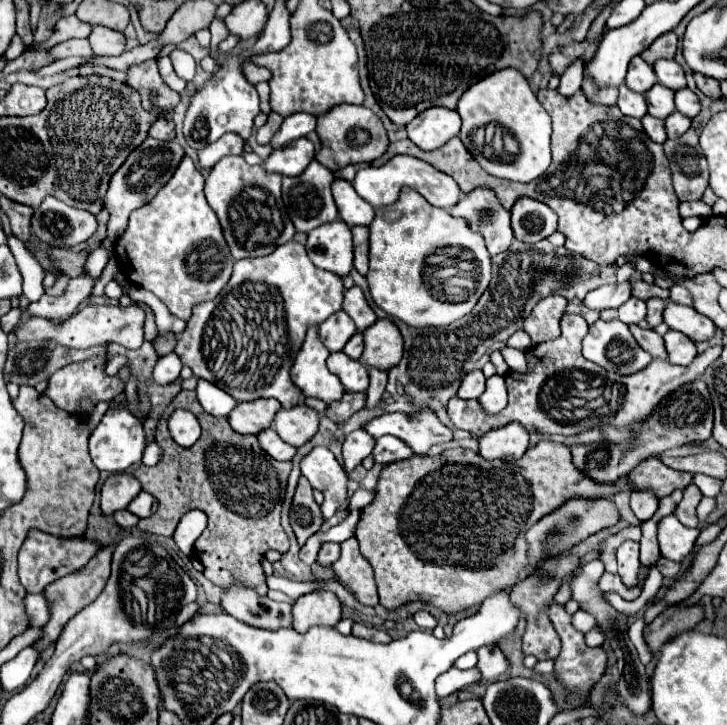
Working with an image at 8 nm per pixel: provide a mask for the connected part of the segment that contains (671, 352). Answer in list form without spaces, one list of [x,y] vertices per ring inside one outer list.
[[[668,330],[664,334],[664,346],[668,352],[668,362],[670,364],[678,364],[678,366],[688,366],[692,358],[696,358],[696,344],[692,340],[688,340],[688,336],[684,336],[682,332],[674,332]]]

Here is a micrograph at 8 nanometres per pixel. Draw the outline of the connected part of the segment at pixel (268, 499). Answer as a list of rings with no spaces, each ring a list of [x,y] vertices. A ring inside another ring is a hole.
[[[182,390],[164,410],[156,426],[156,442],[164,450],[162,462],[156,466],[138,466],[134,476],[142,490],[150,492],[158,500],[158,510],[138,522],[138,530],[172,536],[180,518],[188,510],[202,510],[208,516],[208,526],[196,540],[196,556],[204,564],[204,576],[216,586],[226,588],[232,580],[244,580],[244,584],[266,594],[262,558],[268,550],[286,554],[290,548],[288,536],[280,526],[280,510],[286,494],[286,478],[292,470],[292,462],[272,460],[258,444],[256,436],[244,436],[230,428],[228,418],[214,418],[204,412],[196,392]],[[176,408],[190,410],[202,424],[202,436],[192,448],[178,446],[168,432],[166,420]],[[210,480],[226,480],[226,506],[220,502]]]

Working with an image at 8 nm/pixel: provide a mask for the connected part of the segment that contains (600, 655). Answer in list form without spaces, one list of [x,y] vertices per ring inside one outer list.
[[[552,600],[548,606],[548,618],[554,624],[554,628],[562,640],[562,652],[554,660],[554,674],[566,692],[566,702],[576,704],[576,706],[590,706],[590,690],[606,672],[606,660],[608,660],[606,652],[602,648],[586,646],[584,634],[572,626],[572,614],[568,614],[562,604],[556,604]]]

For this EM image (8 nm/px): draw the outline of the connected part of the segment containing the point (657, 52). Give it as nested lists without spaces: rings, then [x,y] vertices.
[[[668,32],[668,34],[662,34],[660,38],[656,38],[650,44],[650,48],[644,50],[640,56],[644,60],[648,60],[648,64],[654,64],[660,58],[674,58],[676,48],[678,48],[678,38],[674,32]]]

